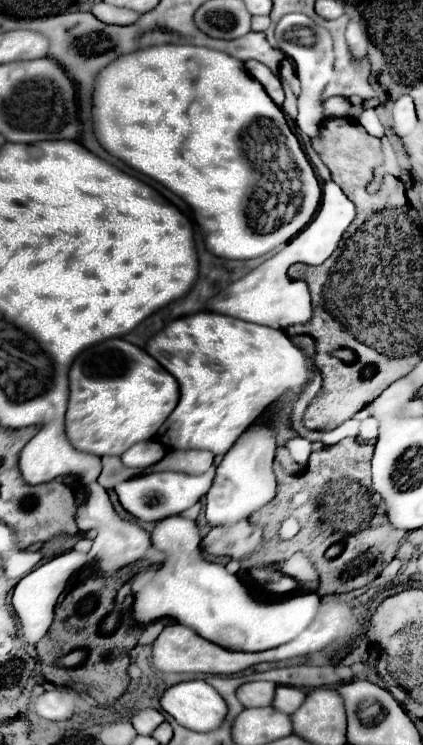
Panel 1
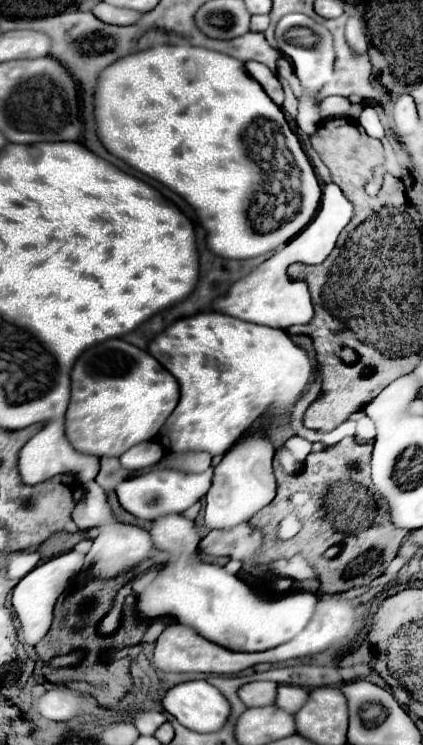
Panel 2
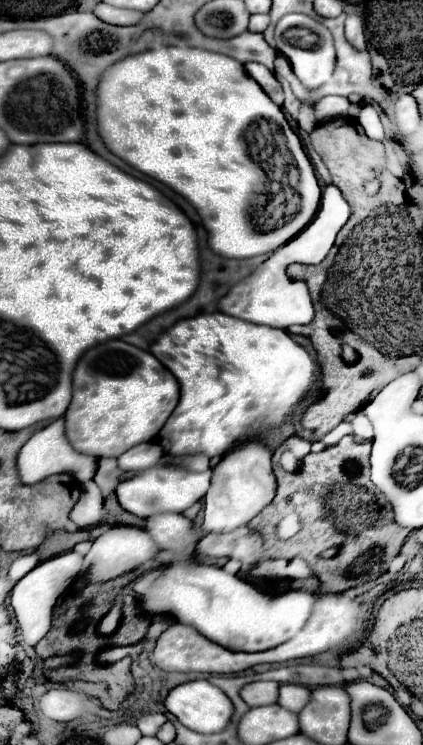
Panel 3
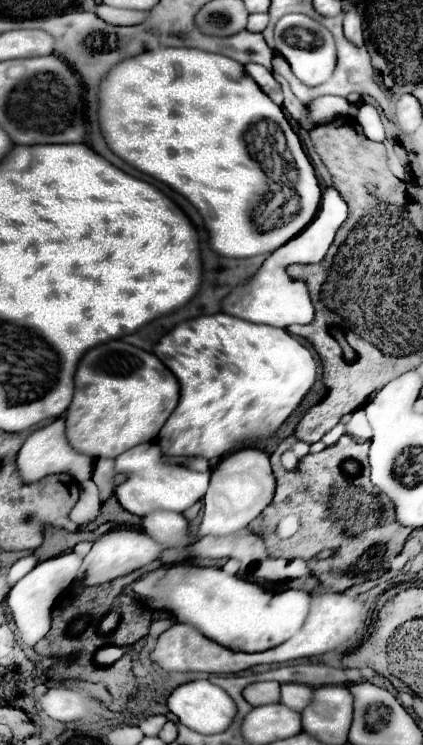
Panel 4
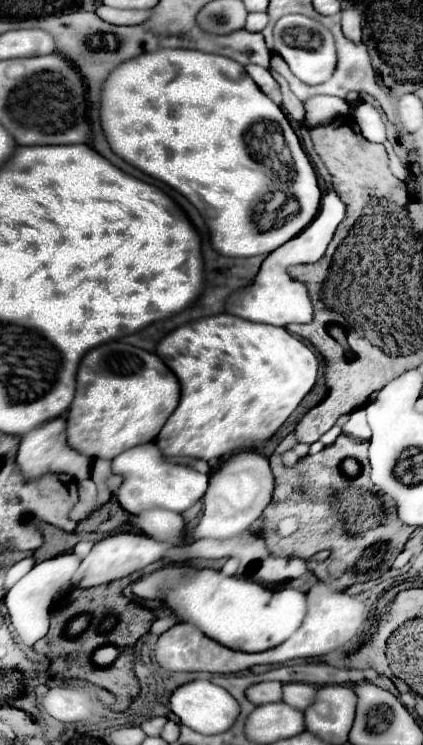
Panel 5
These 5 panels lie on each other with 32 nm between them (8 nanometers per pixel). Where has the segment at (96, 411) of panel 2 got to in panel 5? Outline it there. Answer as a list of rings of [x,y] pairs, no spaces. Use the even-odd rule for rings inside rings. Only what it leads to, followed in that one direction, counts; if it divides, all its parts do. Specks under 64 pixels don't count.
[[[108,342],[90,350],[82,358],[76,376],[78,380],[76,398],[68,412],[66,434],[70,448],[90,458],[112,460],[114,456],[122,454],[128,448],[152,442],[162,430],[162,424],[168,420],[168,416],[176,410],[176,404],[180,402],[180,382],[176,374],[156,354],[136,346],[120,346],[120,344],[126,342]]]

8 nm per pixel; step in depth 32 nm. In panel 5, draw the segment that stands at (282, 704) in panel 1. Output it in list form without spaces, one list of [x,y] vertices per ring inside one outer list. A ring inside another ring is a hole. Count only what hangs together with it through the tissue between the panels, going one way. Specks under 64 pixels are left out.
[[[284,684],[284,702],[294,706],[294,708],[308,708],[308,704],[312,704],[312,700],[316,698],[316,686],[312,684]]]

